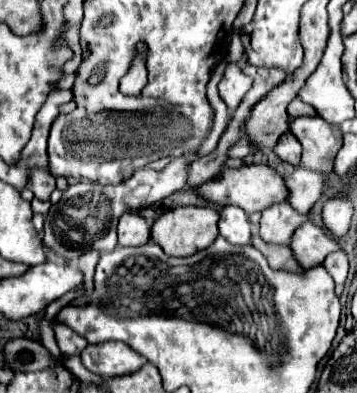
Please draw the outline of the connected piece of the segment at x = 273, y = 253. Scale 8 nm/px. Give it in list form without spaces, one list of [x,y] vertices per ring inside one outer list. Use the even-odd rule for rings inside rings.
[[[253,233],[251,237],[251,245],[261,251],[269,263],[271,269],[283,269],[283,271],[303,271],[297,261],[291,255],[291,249],[287,245],[273,245],[273,243],[265,243],[257,233]]]

